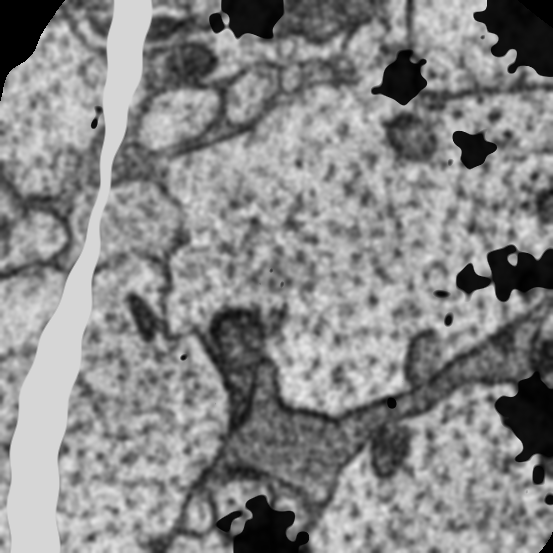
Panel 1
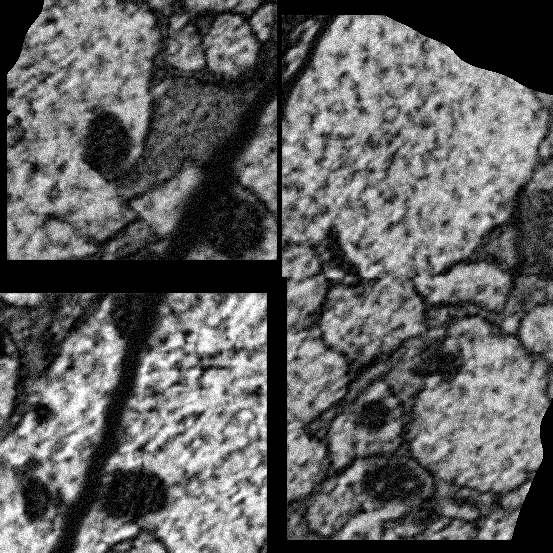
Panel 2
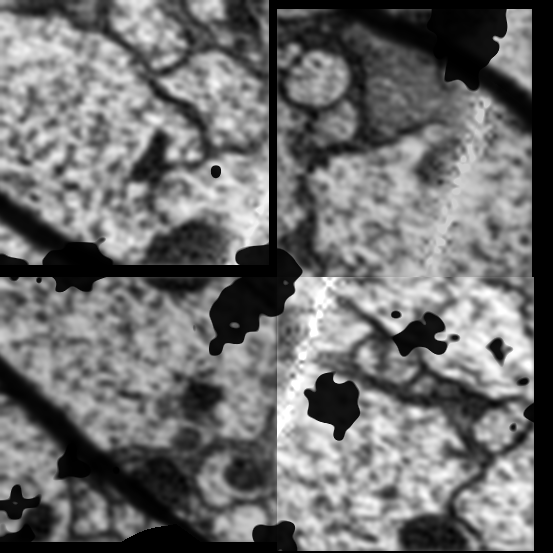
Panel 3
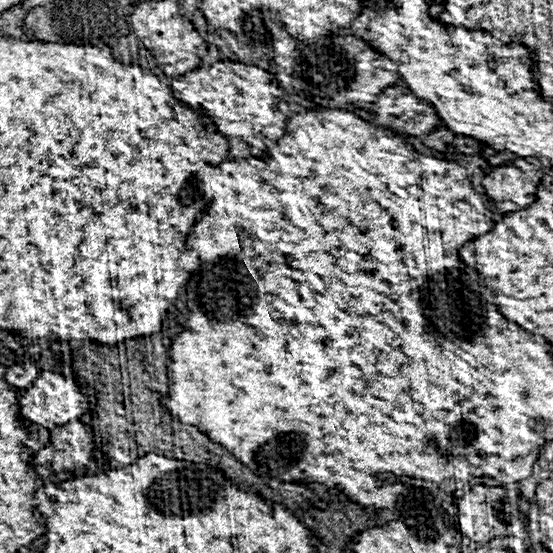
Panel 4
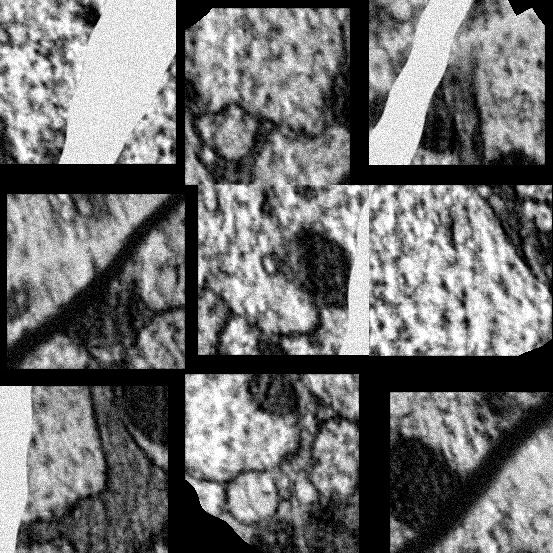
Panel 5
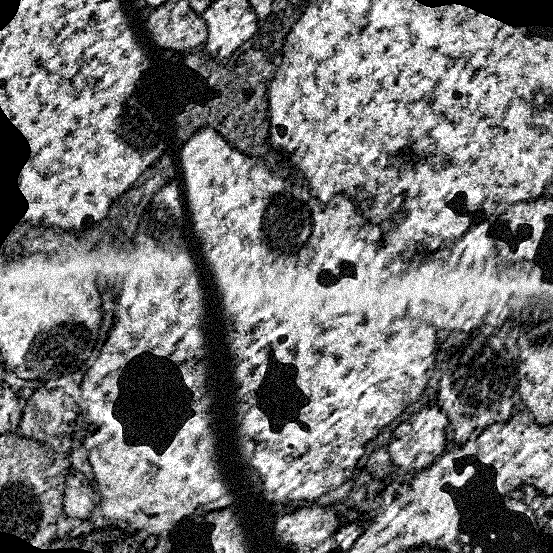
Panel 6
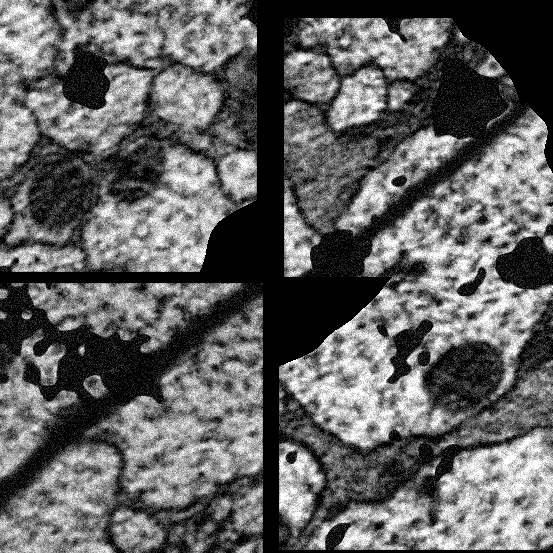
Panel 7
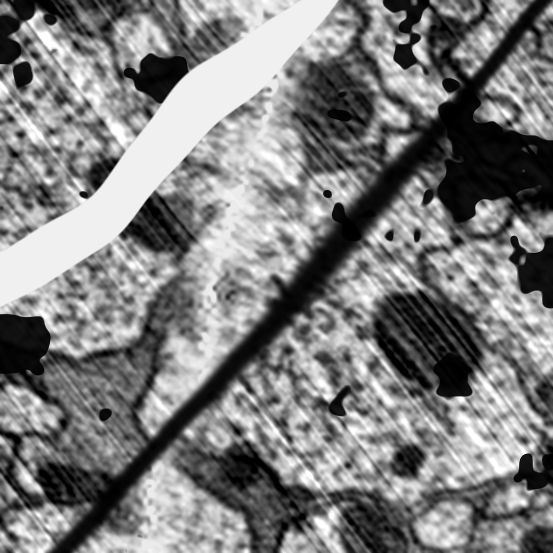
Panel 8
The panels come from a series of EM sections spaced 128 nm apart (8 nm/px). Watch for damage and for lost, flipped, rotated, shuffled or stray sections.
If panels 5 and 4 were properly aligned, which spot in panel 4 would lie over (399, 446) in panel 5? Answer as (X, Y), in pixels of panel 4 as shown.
(494, 325)

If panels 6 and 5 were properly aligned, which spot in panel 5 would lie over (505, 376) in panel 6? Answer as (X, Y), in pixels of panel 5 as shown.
(81, 327)

